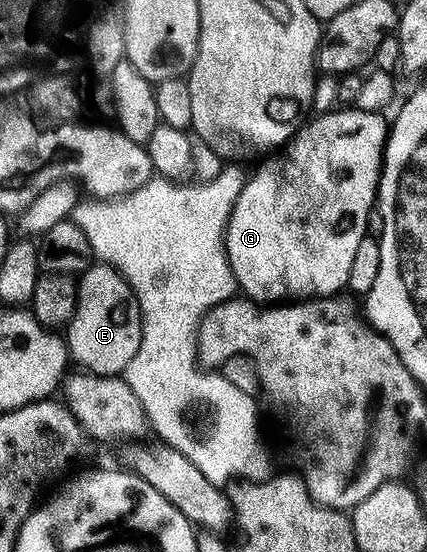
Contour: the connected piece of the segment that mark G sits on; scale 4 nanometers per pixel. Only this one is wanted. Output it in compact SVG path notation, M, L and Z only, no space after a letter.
M342 106L339 112L336 110L323 111L315 115L315 120L303 123L302 127L294 133L292 139L285 145L283 156L262 164L253 173L249 173L248 179L242 185L238 197L230 210L230 216L226 222L224 245L226 248L226 261L234 275L234 283L242 288L247 297L255 302L282 302L287 298L321 298L341 293L350 283L350 270L352 258L356 258L356 250L360 242L366 237L366 223L370 213L375 211L378 198L378 183L382 177L382 155L386 149L386 137L388 135L388 120L382 112L369 112L357 106Z

